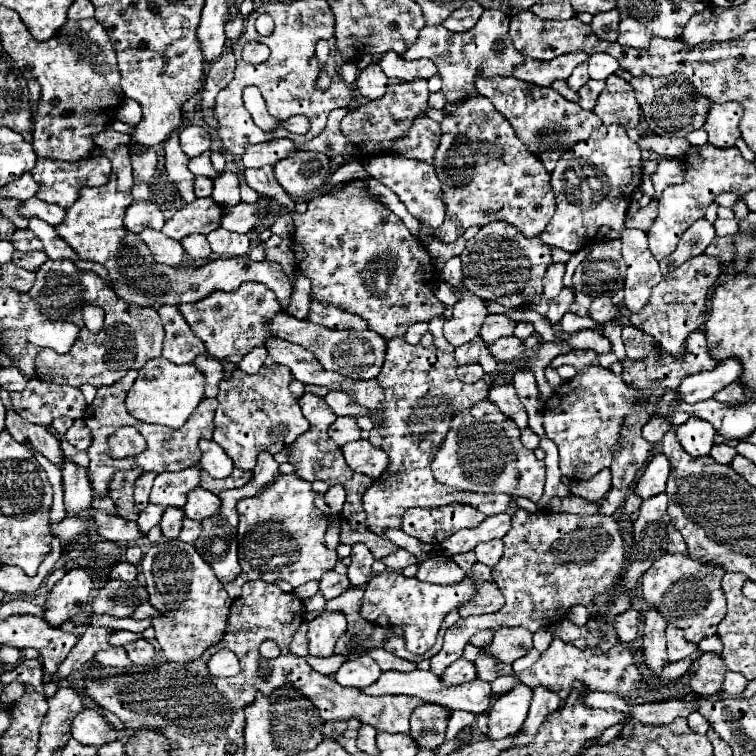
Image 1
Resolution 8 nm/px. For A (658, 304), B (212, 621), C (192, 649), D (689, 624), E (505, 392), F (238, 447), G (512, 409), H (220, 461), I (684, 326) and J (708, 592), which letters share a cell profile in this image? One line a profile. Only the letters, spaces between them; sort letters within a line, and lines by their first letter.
A I
B C
D J
E G
F
H

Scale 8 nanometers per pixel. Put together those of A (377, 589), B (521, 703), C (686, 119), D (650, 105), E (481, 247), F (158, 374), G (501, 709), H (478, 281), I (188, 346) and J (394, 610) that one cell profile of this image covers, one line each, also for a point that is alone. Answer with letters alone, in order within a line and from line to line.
A J
B G
C D
E H
F
I

